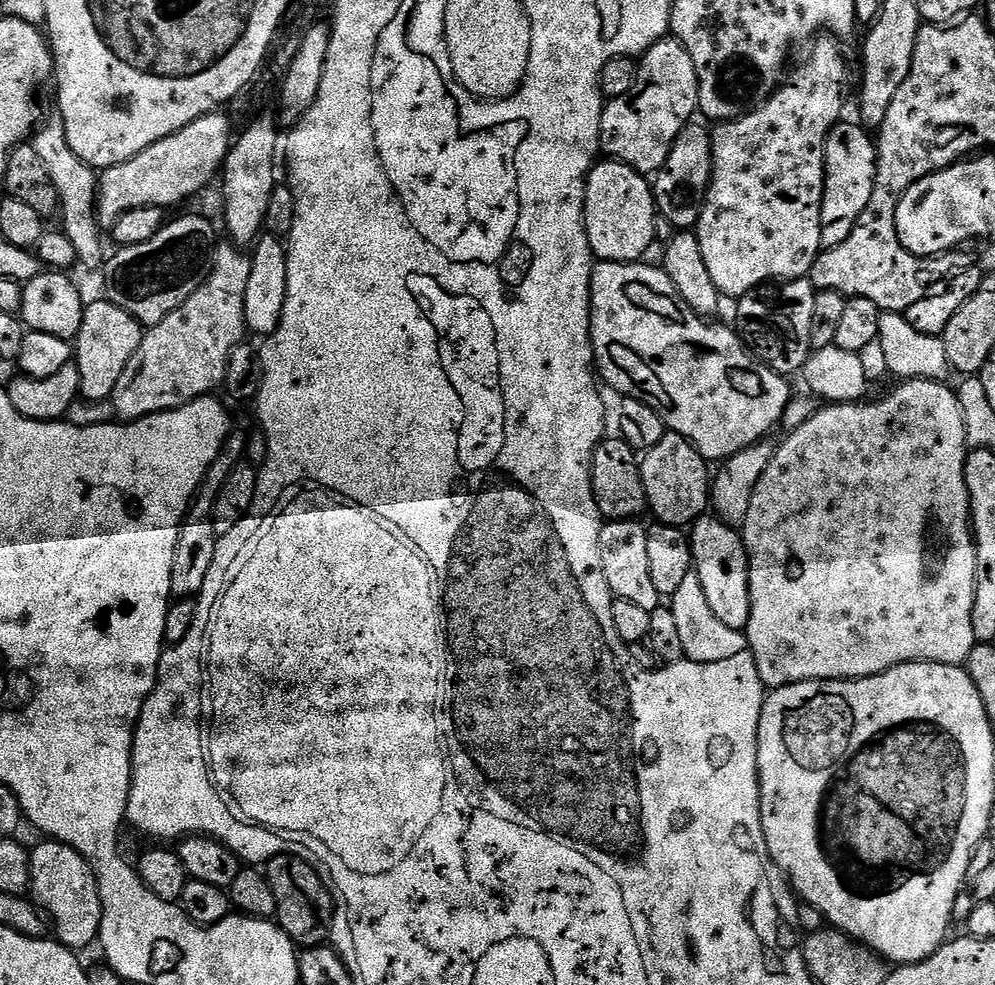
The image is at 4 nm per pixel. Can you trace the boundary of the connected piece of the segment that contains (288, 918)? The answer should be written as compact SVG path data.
M276 856L267 861L266 875L270 890L274 890L276 903L275 923L292 940L292 943L304 948L323 945L329 939L332 928L334 903L324 880L303 856Z

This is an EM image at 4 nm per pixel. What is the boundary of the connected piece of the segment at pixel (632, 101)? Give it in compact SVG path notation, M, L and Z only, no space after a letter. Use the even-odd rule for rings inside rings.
M674 38L659 40L639 57L634 86L630 86L622 98L605 103L600 116L599 147L602 152L604 148L605 157L621 160L638 173L655 174L666 162L678 134L697 115L699 107L698 74L690 54L686 54Z

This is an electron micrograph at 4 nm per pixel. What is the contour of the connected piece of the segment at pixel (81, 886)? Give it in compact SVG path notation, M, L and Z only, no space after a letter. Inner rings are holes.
M45 839L40 843L44 844L38 845L36 849L33 847L30 852L31 899L50 921L51 927L52 924L56 927L55 939L63 944L65 948L81 950L80 948L88 948L91 944L93 947L97 943L100 934L100 923L104 915L102 914L98 882L94 878L94 870L91 864L88 863L85 856L78 854L78 850L74 850L65 844L59 844L57 840Z

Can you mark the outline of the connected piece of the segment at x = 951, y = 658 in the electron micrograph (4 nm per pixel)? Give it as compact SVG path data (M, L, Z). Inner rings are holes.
M905 380L905 381L903 381L903 382L900 382L900 383L897 383L897 385L898 385L898 386L897 386L897 388L896 388L896 389L894 389L894 390L893 390L893 392L888 392L888 393L886 393L886 394L885 394L885 396L884 396L884 397L882 397L882 398L881 398L881 400L872 400L872 401L870 401L870 400L871 400L871 399L869 399L869 400L868 400L868 401L867 401L867 402L857 402L857 403L854 403L854 404L828 404L828 405L827 405L827 406L824 406L824 407L821 407L821 408L820 408L820 409L819 409L819 410L817 410L817 412L816 412L816 413L815 413L815 414L814 414L814 418L810 418L810 419L809 419L809 420L807 420L807 422L805 422L805 423L804 423L804 424L803 424L803 425L802 425L802 426L798 426L798 427L797 427L797 428L793 428L793 429L791 429L791 431L789 431L789 432L788 432L788 433L787 433L787 435L788 435L788 437L786 437L786 438L785 438L785 440L784 440L784 441L782 441L782 442L781 442L781 441L779 441L779 444L778 444L778 447L777 447L777 449L776 449L776 453L774 453L774 455L773 455L773 456L772 456L772 457L771 457L771 458L770 458L770 466L766 466L766 470L765 470L765 471L764 471L764 473L762 473L762 474L761 474L761 475L760 475L760 477L759 477L759 478L758 478L758 486L754 486L754 498L750 498L750 514L746 514L746 518L745 518L745 519L744 519L744 523L743 523L743 525L742 525L742 535L743 535L743 537L744 537L744 545L745 545L745 546L746 546L746 550L747 550L747 551L748 551L748 573L749 573L749 574L750 574L750 622L749 622L749 623L748 623L748 627L747 627L747 629L746 629L746 635L747 635L747 640L748 640L748 646L747 646L747 651L749 651L749 652L751 652L751 654L752 654L752 657L753 657L753 658L754 658L754 662L755 662L755 663L756 663L756 665L757 665L757 666L758 666L758 674L759 674L759 675L760 675L760 677L761 677L761 678L762 678L762 682L763 682L763 683L764 683L764 687L765 687L765 689L768 689L768 690L771 690L771 689L773 689L773 688L781 688L781 687L782 687L782 686L786 686L786 685L787 685L787 684L797 684L797 683L798 683L798 682L806 682L806 681L807 681L807 680L861 680L861 679L862 679L862 678L866 678L866 677L867 677L867 676L880 676L880 675L881 675L881 674L883 674L883 673L884 673L884 672L885 672L885 671L886 671L886 670L890 670L890 669L891 669L891 668L897 668L897 667L898 667L898 666L899 666L899 664L912 664L912 663L914 663L914 662L915 662L915 660L925 660L925 661L926 661L926 662L930 662L930 663L931 663L931 664L958 664L958 665L963 665L963 664L964 664L964 663L965 663L965 661L967 661L967 659L968 659L968 655L969 655L969 654L970 654L970 650L971 650L971 649L972 649L972 648L973 648L973 646L975 646L975 645L976 645L976 643L978 643L978 642L977 642L977 640L976 640L976 639L975 639L975 638L974 638L974 622L973 622L973 621L972 621L972 615L973 615L973 614L974 614L974 586L975 586L975 585L976 585L976 541L975 541L975 540L973 540L973 539L972 539L972 525L971 525L971 523L970 523L970 513L969 513L969 510L968 510L968 491L967 491L967 490L966 490L966 478L965 478L965 477L964 477L964 458L965 458L965 455L966 455L966 445L967 445L967 444L968 444L968 439L967 439L967 438L966 438L966 430L965 430L965 429L964 429L964 419L963 419L963 418L962 418L962 406L961 406L961 405L960 405L960 403L959 403L959 402L958 402L958 398L957 398L957 397L956 397L956 394L955 394L955 391L953 391L953 389L952 389L952 388L951 388L951 387L950 387L950 388L949 388L949 389L948 389L948 388L947 388L947 386L946 386L946 385L947 385L947 383L944 383L944 382L941 382L941 381L939 381L939 380Z

